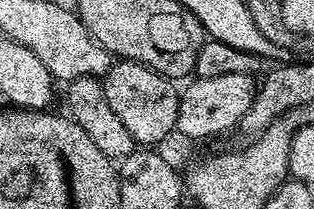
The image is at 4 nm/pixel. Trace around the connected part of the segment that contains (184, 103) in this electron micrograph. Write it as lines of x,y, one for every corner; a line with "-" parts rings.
231,72
228,76
195,77
185,86
178,96
177,133
182,133
186,138
214,138
217,134
228,133
232,128
234,130
248,108
252,107
256,78
253,74

